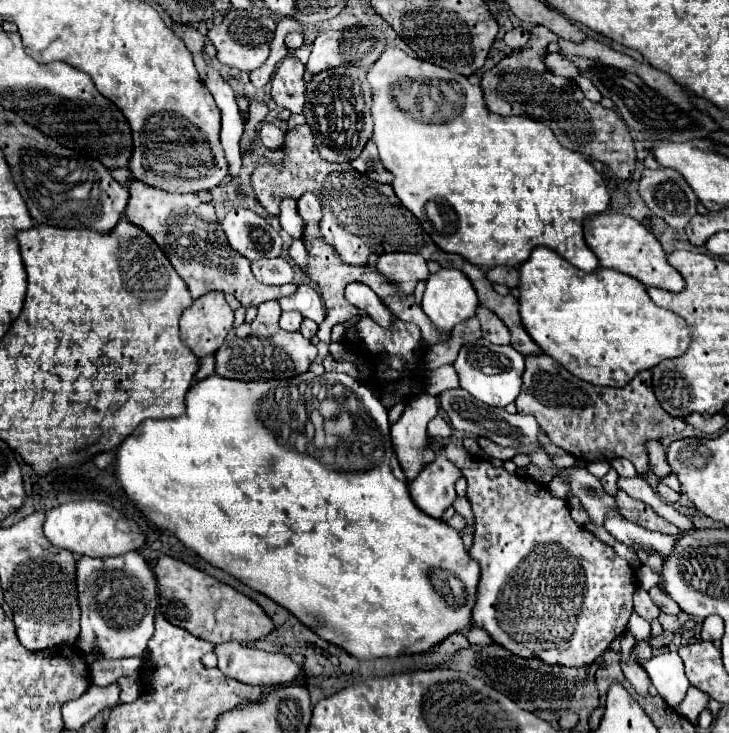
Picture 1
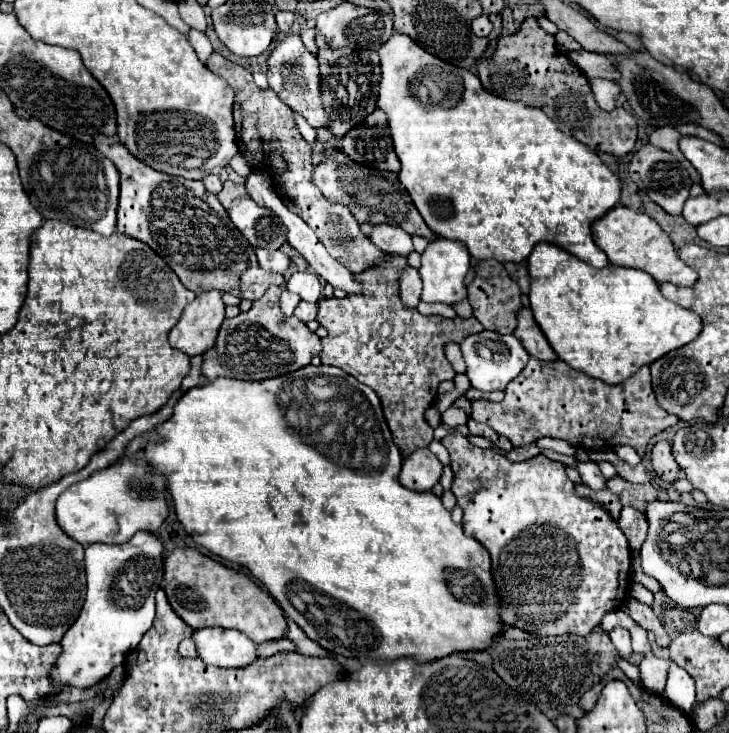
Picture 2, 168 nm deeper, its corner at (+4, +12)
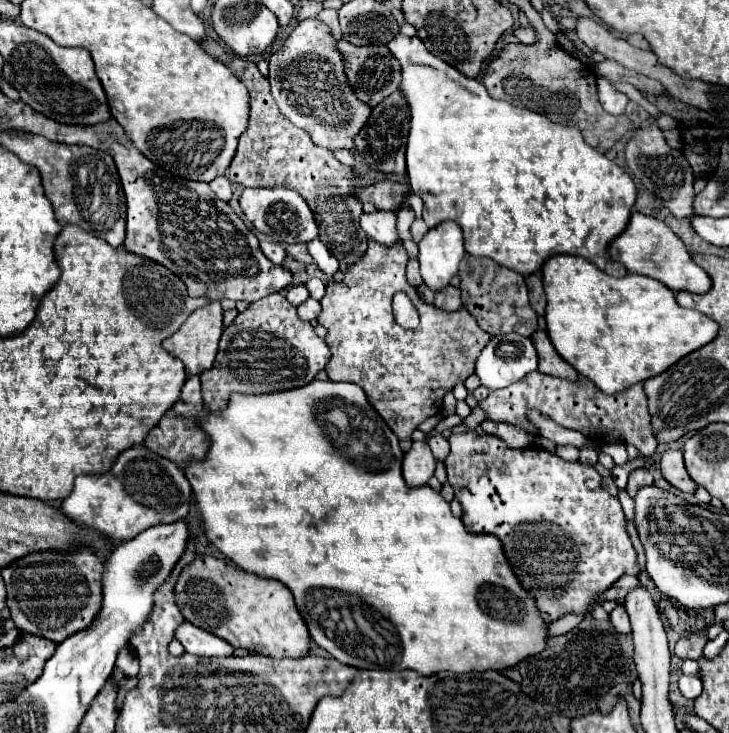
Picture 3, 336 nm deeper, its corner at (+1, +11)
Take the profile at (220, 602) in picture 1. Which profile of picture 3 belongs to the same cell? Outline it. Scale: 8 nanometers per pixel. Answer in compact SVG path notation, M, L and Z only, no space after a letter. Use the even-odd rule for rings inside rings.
M197 555L179 575L175 585L175 603L183 617L207 627L235 647L269 657L305 657L309 649L309 633L299 617L291 591L273 579L255 577L243 569L231 567L223 559Z

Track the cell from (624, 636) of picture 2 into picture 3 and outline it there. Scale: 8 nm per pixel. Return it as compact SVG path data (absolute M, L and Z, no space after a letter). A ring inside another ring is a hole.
M617 605L615 611L611 611L611 623L619 635L631 635L629 617L627 617L627 611L623 605Z

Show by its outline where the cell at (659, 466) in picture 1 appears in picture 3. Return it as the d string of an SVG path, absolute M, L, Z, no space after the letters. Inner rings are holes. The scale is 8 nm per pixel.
M669 449L661 455L661 473L673 487L677 487L685 493L693 493L697 489L697 485L693 483L693 479L689 477L689 473L685 469L681 451Z

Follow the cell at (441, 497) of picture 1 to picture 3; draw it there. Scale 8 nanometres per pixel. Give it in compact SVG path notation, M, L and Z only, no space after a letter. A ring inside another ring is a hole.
M415 441L413 447L405 453L403 459L403 479L409 487L419 487L419 485L427 485L427 481L433 477L435 473L435 457L429 449L427 443L423 441Z

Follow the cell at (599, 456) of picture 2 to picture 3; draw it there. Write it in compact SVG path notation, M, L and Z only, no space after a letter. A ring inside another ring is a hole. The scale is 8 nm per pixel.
M531 411L529 413L531 421L535 421L535 425L539 425L539 431L541 431L541 437L557 443L557 445L573 445L573 447L587 447L589 445L589 439L583 437L581 433L575 433L575 431L569 431L569 429L563 429L561 425L555 425L551 421L547 421L545 417L541 417L539 413Z

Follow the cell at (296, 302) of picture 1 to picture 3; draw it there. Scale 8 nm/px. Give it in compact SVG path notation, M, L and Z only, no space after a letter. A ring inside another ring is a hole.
M311 277L311 279L305 283L305 287L307 287L309 295L311 295L313 299L317 299L317 301L325 295L325 283L323 283L319 277Z

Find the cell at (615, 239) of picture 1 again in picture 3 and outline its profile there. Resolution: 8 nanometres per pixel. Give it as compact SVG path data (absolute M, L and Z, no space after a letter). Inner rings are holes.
M637 211L631 213L631 219L629 219L625 231L609 243L607 253L615 261L623 263L629 273L639 273L639 275L659 279L663 285L667 285L673 291L705 293L711 287L709 275L699 265L693 263L683 241L663 221L637 213Z

